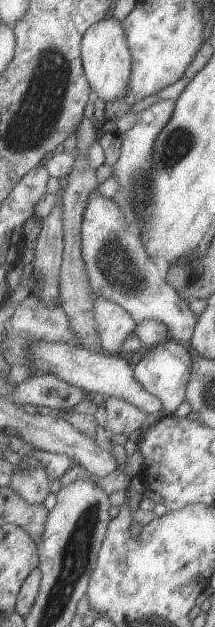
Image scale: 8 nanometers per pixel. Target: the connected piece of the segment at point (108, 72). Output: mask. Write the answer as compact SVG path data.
M113 16L94 24L94 27L86 32L83 40L83 66L93 93L99 98L106 100L107 103L124 99L131 88L133 65L133 54L125 30L122 29L121 22L115 20Z

